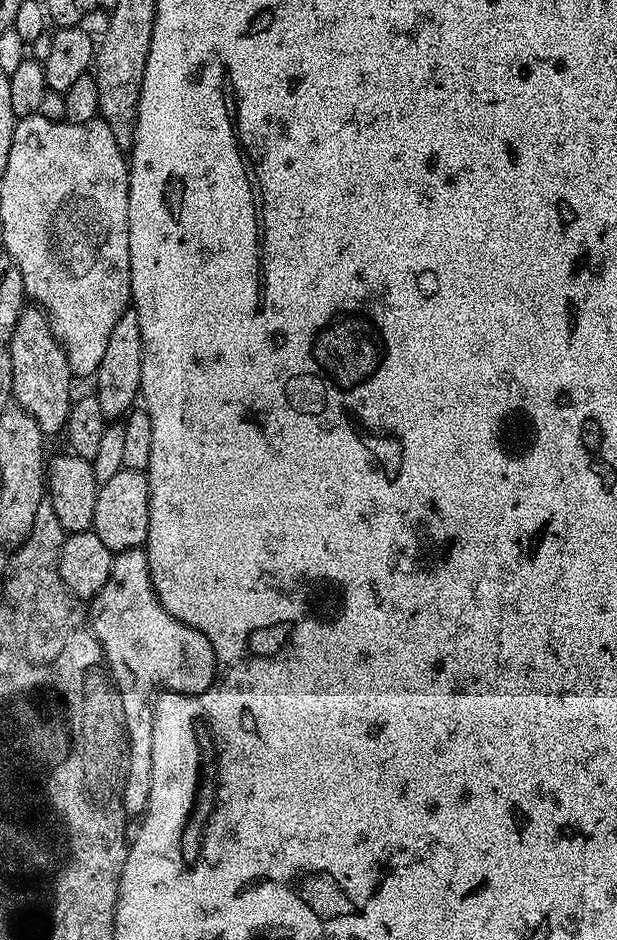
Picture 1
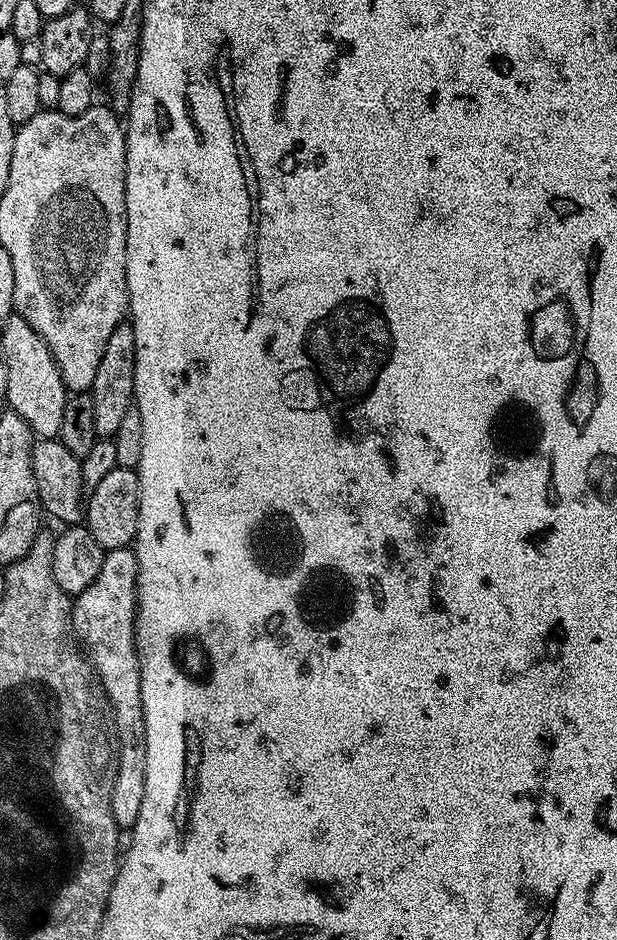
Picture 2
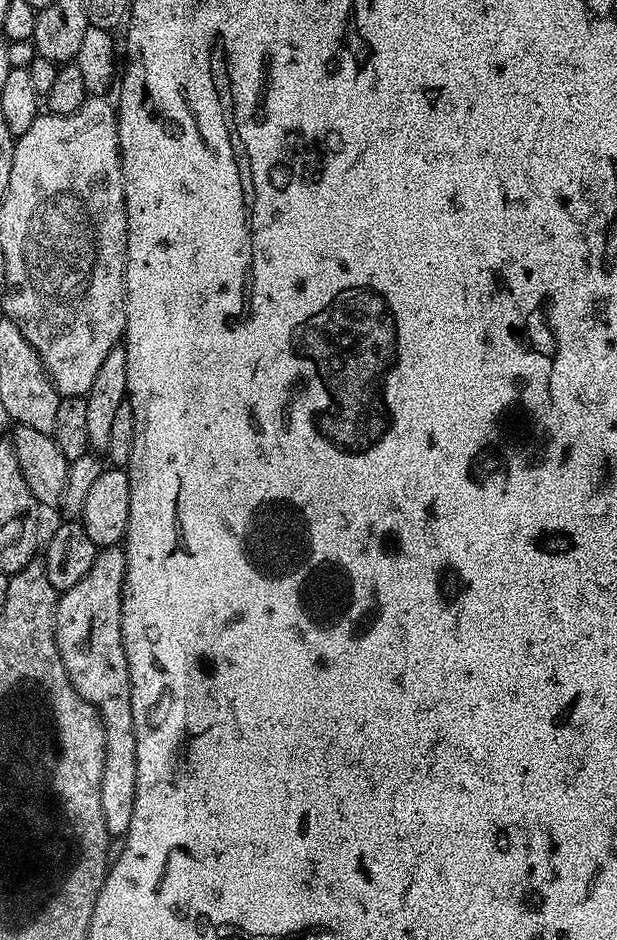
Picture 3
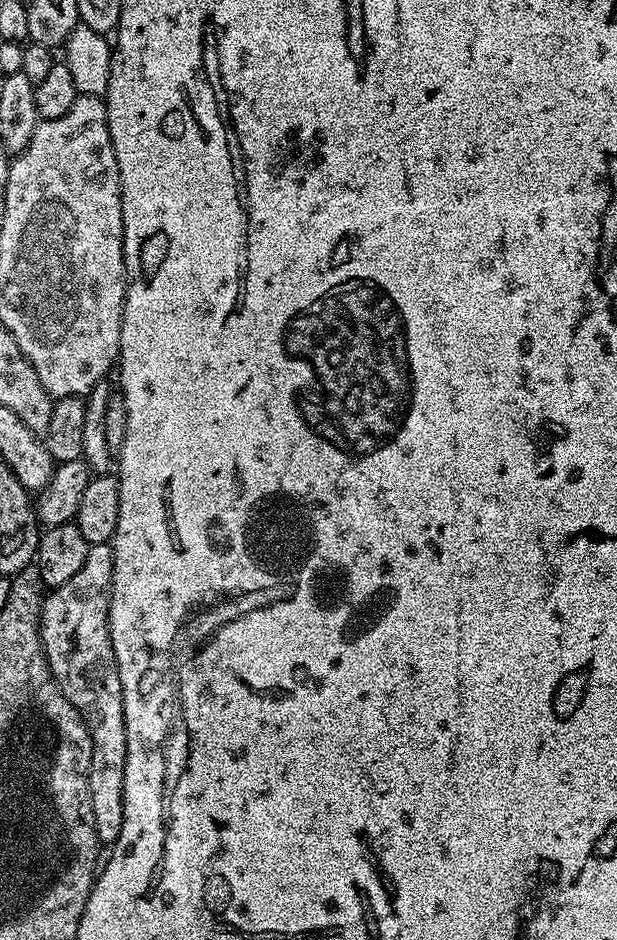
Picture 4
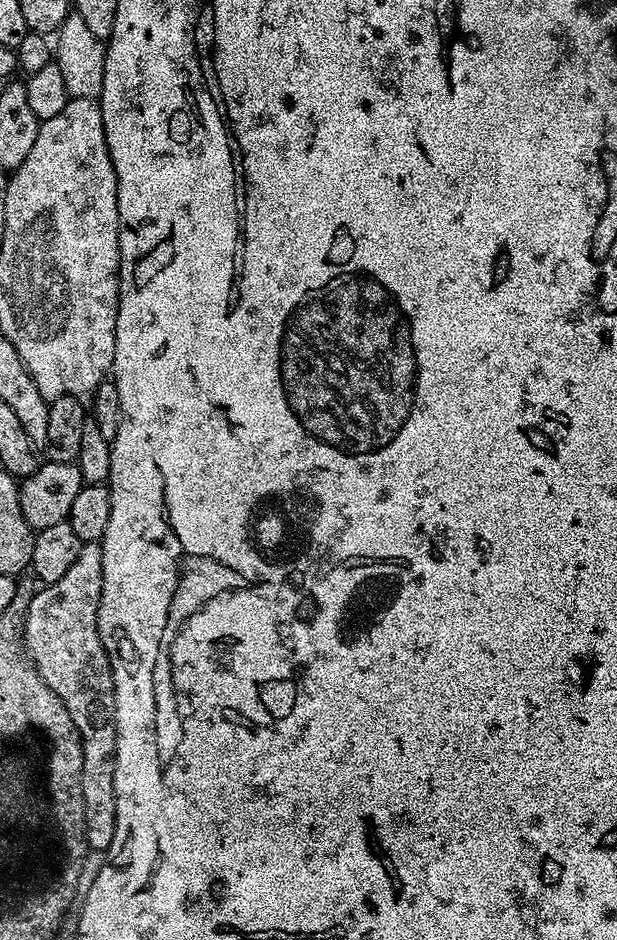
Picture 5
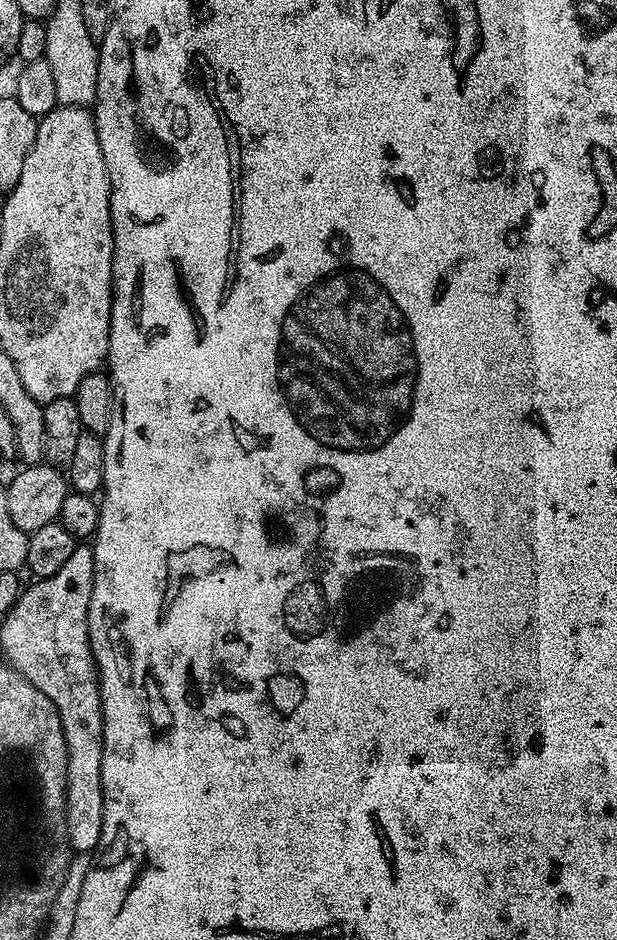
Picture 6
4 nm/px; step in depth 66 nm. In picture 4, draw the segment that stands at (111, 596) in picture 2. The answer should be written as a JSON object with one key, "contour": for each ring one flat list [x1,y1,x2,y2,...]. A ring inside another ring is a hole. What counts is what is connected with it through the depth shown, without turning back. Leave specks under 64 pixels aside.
{"contour":[[111,543,93,544,86,554,86,564,74,578,62,582,62,586,51,589,40,605,40,641,48,669,59,686,60,692,80,711,80,717,88,725,92,736,92,757,88,763,88,793,94,810,94,826,101,845,115,844,122,834,124,817,124,771,126,770,126,722,122,706,122,678,118,678,118,662,114,658,114,646,110,642,108,625,108,603,112,593,112,571,114,554]]}

